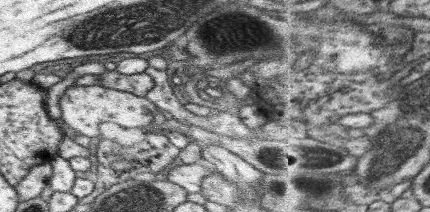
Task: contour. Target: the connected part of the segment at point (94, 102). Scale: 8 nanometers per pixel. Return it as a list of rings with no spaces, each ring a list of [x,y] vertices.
[[[69,85],[63,91],[63,95],[59,97],[57,105],[61,112],[60,119],[65,126],[73,129],[75,134],[88,138],[100,138],[98,125],[102,122],[111,122],[126,129],[139,128],[143,132],[147,132],[152,127],[151,121],[153,121],[155,111],[159,110],[144,97],[116,91],[115,89],[107,89],[100,85],[87,85],[87,87]]]

